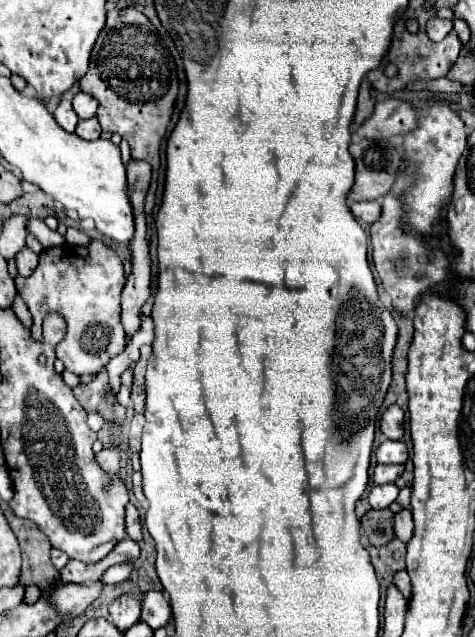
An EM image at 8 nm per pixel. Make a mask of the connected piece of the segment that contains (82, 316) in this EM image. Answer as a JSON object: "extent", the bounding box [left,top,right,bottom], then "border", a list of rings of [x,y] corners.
{"extent":[16,240,126,376],"border":[[[92,240],[88,246],[58,246],[58,248],[48,248],[42,250],[40,254],[40,264],[34,270],[32,276],[22,278],[18,276],[16,280],[18,294],[24,298],[32,320],[34,320],[34,336],[40,338],[40,326],[42,320],[48,312],[56,312],[64,316],[66,320],[66,336],[64,340],[56,346],[56,356],[64,362],[64,368],[82,376],[82,374],[96,374],[102,366],[106,366],[114,356],[118,356],[124,346],[126,346],[126,332],[120,320],[120,294],[126,284],[122,260],[114,250],[104,246],[100,240]]]}

